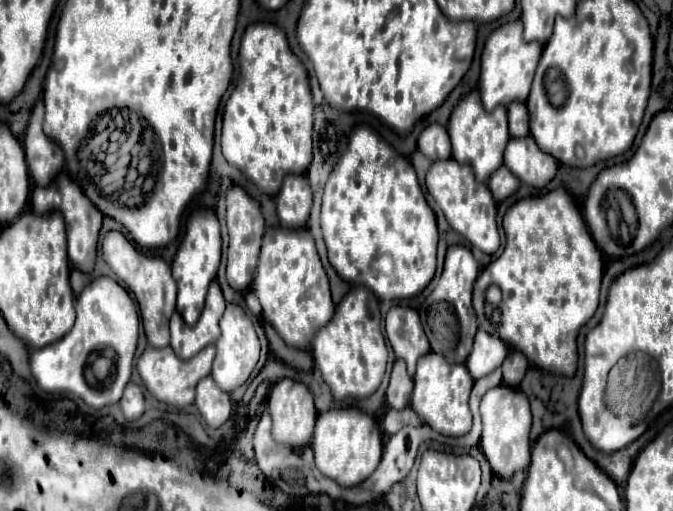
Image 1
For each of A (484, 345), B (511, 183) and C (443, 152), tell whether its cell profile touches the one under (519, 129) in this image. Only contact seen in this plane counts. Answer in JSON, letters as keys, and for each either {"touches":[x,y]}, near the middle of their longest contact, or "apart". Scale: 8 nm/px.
{"A":"apart","B":"apart","C":"apart"}

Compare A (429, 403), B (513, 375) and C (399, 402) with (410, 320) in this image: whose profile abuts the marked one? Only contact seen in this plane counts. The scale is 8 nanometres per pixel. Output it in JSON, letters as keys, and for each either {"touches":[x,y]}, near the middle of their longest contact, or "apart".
{"A":{"touches":[417,362]},"B":"apart","C":{"touches":[406,366]}}

